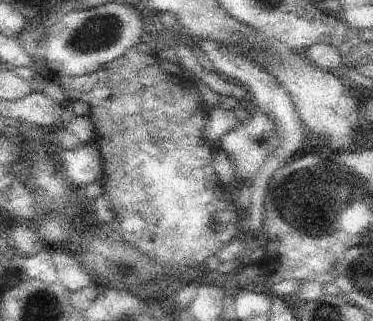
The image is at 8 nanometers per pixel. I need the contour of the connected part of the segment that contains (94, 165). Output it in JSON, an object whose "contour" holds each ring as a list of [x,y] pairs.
{"contour":[[[93,140],[82,143],[74,150],[55,141],[53,145],[49,145],[49,151],[55,153],[77,187],[91,184],[103,173],[101,155]]]}

